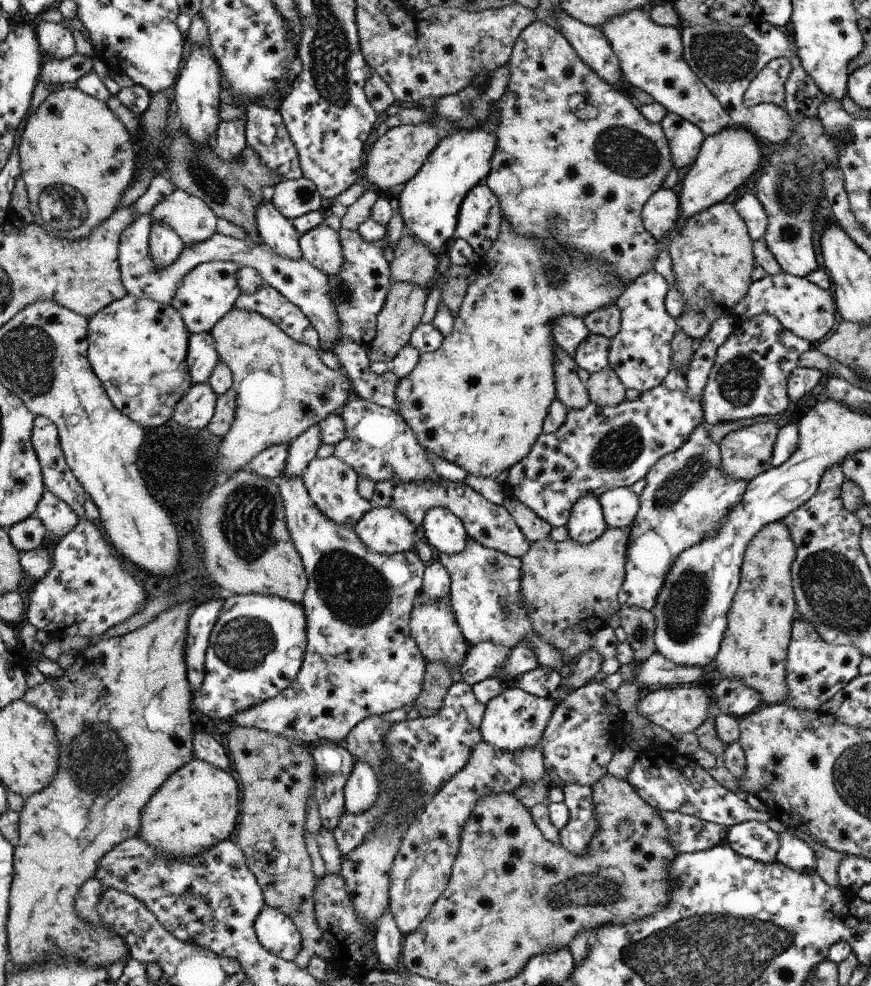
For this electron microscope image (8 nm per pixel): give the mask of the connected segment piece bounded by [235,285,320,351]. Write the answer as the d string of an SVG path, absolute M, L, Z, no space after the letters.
M266 285L260 287L255 293L242 293L235 302L235 308L263 314L296 339L296 342L307 344L320 351L318 331L310 319L299 306L280 294L275 287Z

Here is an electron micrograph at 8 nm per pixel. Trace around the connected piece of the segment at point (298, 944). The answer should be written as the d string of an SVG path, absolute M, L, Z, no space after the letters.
M268 905L259 914L255 930L263 947L287 961L294 961L303 948L299 927L283 911Z

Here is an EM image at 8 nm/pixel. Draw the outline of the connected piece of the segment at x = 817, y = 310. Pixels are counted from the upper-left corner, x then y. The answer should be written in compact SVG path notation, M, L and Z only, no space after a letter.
M784 271L775 275L767 274L764 278L753 282L750 292L736 304L733 312L736 319L742 321L750 320L756 315L772 315L783 324L784 329L790 330L797 337L814 345L832 330L836 322L836 316L834 316L836 306L830 292L824 292L822 287L806 277L795 277Z

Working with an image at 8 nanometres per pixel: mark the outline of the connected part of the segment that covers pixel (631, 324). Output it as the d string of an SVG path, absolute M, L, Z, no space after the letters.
M654 270L626 286L615 302L621 310L621 327L620 332L611 338L608 365L616 371L626 388L635 388L640 393L660 385L672 368L671 342L678 328L675 318L666 310L668 291L666 279Z

